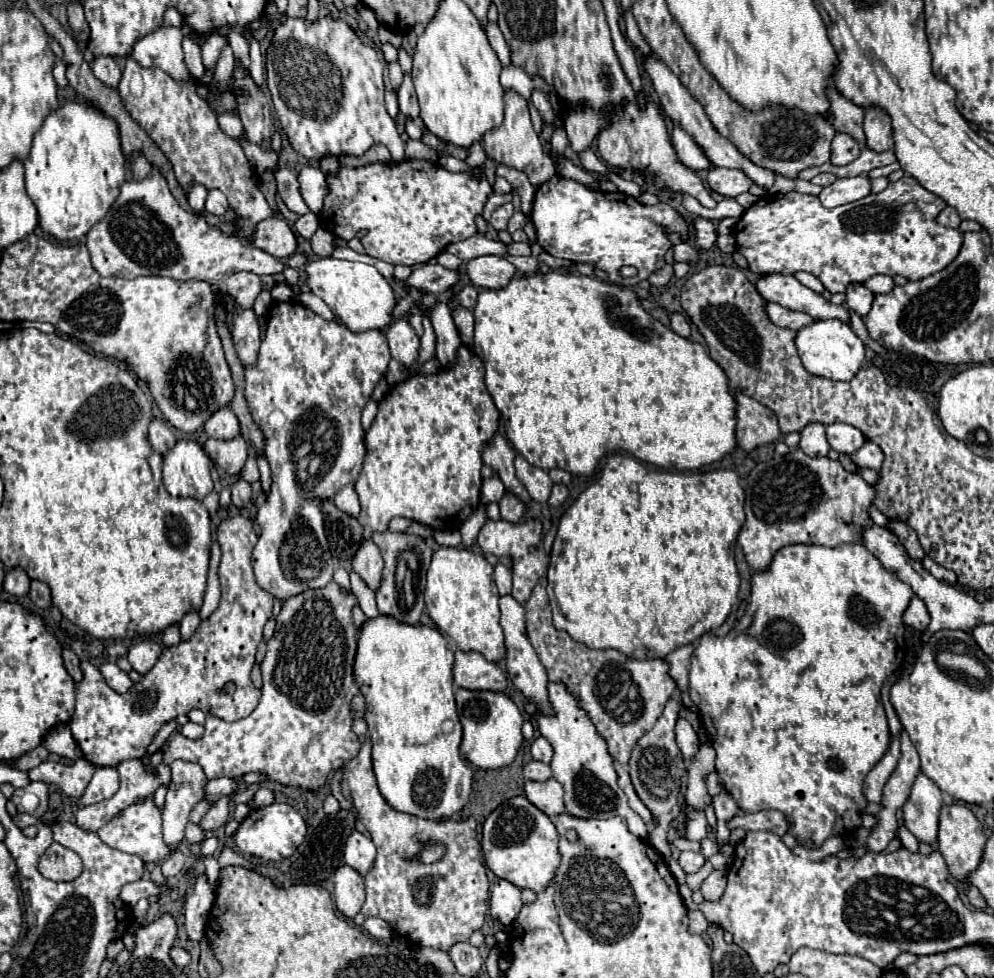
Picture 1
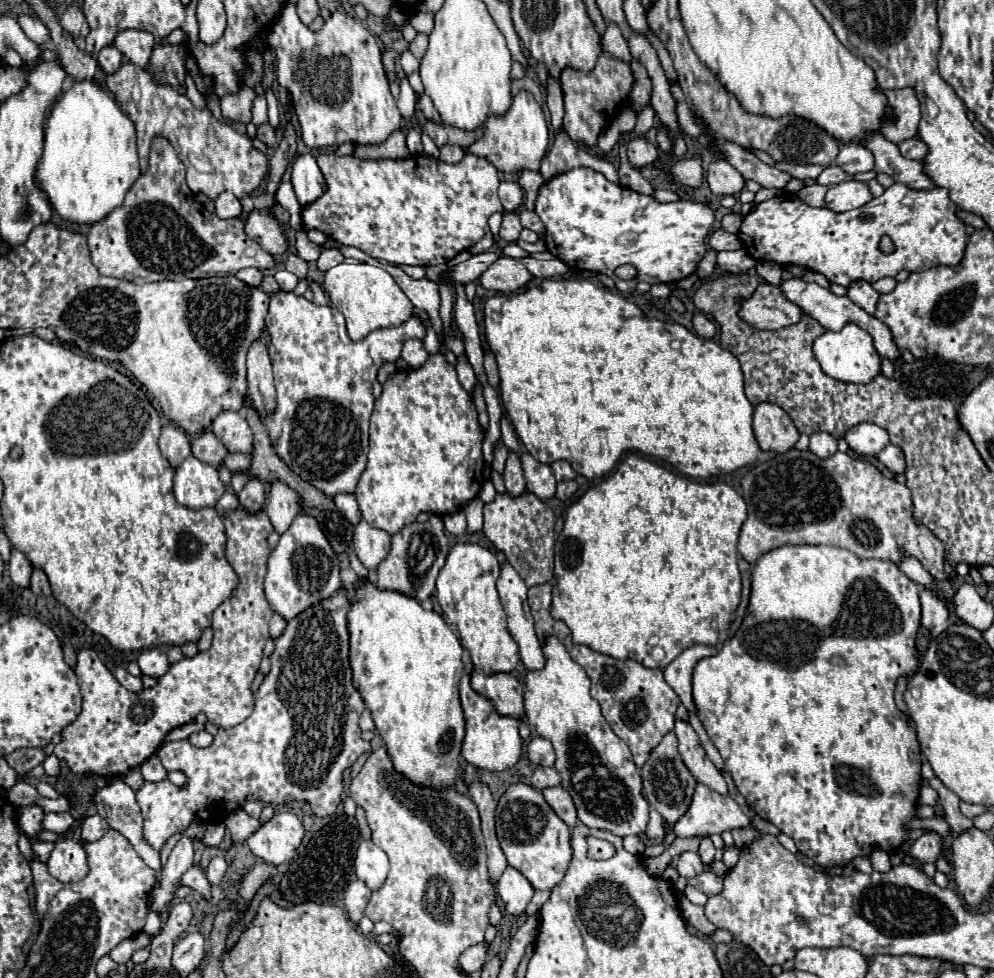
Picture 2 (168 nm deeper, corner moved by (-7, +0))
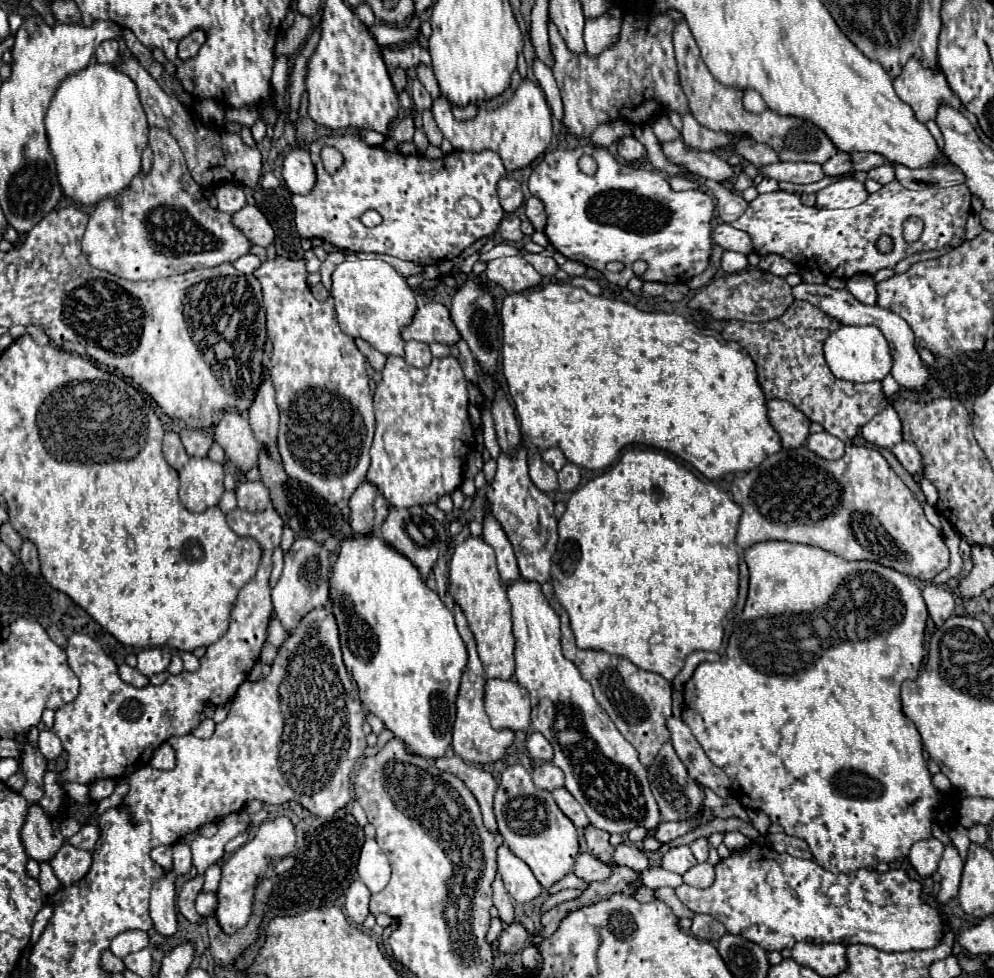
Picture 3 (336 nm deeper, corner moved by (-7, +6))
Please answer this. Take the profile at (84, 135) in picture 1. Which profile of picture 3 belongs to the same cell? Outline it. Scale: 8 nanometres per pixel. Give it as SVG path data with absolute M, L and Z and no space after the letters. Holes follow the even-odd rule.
M90 63L80 73L62 81L46 113L46 135L64 197L82 205L96 205L106 197L116 197L140 173L140 155L148 145L148 123L134 81L112 65Z

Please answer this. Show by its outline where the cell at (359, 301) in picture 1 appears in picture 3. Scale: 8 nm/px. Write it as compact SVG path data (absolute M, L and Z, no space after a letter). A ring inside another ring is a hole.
M380 259L340 263L332 273L332 297L336 303L338 323L350 337L362 337L374 349L386 355L404 355L404 341L400 329L412 321L416 311L414 291L406 285L406 279L388 263ZM366 325L370 325L366 329Z

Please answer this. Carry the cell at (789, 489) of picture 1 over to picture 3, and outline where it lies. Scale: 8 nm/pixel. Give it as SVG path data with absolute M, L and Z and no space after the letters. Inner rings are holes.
M804 445L796 449L780 449L778 453L768 455L762 463L764 465L758 465L756 469L746 471L732 481L732 499L744 509L736 535L740 549L748 549L756 543L772 539L804 543L834 551L846 561L870 559L922 581L934 579L948 567L948 547L940 531L928 523L922 505L890 469L880 451L872 447L850 445L846 447L844 457L828 461Z

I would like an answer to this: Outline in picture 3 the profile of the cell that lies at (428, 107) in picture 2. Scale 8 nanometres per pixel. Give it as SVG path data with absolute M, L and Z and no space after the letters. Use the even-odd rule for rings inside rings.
M524 79L520 83L520 87L516 89L514 97L508 103L500 105L498 109L488 111L488 109L480 107L474 121L456 121L452 117L450 105L444 97L434 99L432 115L434 115L440 131L452 143L454 149L460 149L460 151L490 149L500 155L506 171L528 167L536 157L544 155L544 151L548 149L548 145L552 141L552 111L546 103L542 89L528 79Z

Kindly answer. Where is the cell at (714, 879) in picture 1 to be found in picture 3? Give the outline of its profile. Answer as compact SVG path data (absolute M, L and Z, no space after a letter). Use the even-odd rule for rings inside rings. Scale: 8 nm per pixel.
M698 863L688 873L684 873L684 883L692 887L710 887L716 879L716 871L710 863Z

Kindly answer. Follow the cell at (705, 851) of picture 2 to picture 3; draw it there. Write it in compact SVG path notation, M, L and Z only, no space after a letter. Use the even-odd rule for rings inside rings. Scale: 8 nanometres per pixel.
M700 837L696 839L692 845L690 845L694 857L698 859L698 863L704 863L708 859L708 839L706 837Z

